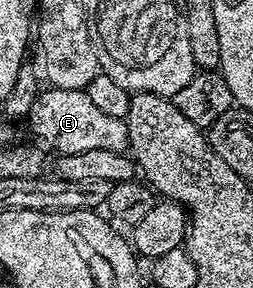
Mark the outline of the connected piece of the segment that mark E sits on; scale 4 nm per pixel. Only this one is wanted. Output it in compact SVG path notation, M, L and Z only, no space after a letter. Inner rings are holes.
M50 87L39 90L28 116L30 131L39 144L48 146L58 155L88 153L88 149L108 149L125 152L130 146L125 119L108 117L108 113L96 109L85 91Z

